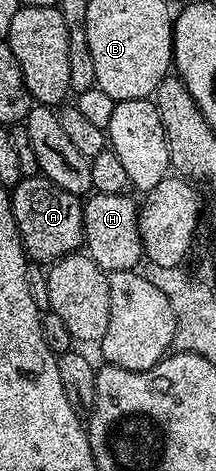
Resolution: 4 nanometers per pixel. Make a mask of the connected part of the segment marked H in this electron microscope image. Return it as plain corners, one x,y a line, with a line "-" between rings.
94,193
85,200
82,209
84,251
105,273
132,271
143,262
142,241
138,228
139,204
133,203
132,200
130,195
112,193

